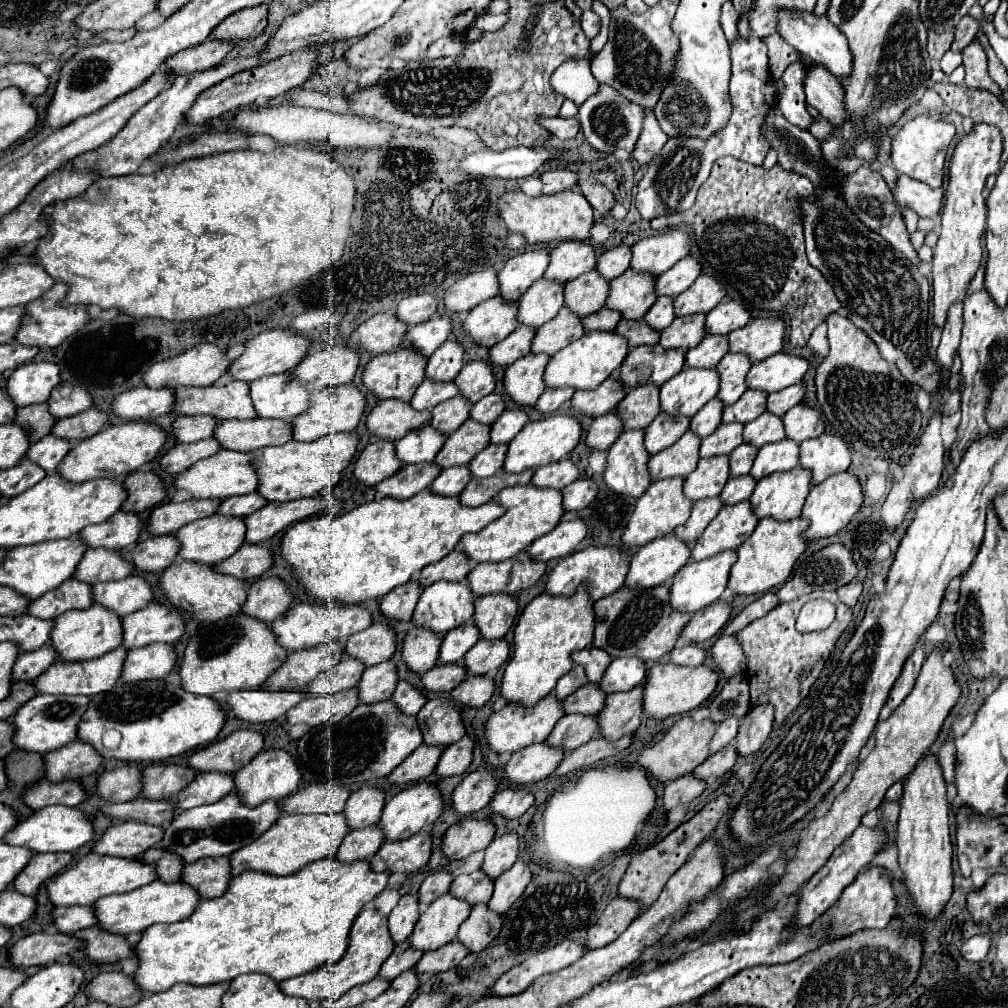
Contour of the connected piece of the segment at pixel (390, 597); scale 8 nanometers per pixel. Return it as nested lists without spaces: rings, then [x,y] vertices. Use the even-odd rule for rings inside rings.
[[[410,579],[380,599],[380,613],[392,621],[410,621],[420,593],[422,589],[416,579]]]

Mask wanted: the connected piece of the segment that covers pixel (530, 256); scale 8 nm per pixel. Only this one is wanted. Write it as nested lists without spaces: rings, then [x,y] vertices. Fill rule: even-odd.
[[[546,249],[524,251],[522,255],[510,257],[502,271],[498,271],[500,297],[506,303],[516,303],[534,281],[542,279],[546,267],[548,267]]]

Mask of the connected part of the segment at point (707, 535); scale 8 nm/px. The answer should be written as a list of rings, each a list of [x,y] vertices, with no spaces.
[[[748,501],[722,507],[692,547],[690,561],[710,559],[722,551],[738,549],[752,535],[756,523],[758,519],[754,517]]]

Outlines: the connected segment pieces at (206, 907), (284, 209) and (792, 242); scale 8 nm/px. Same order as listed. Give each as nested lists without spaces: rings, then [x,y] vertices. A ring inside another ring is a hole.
[[[320,859],[288,877],[274,877],[256,871],[246,871],[228,883],[228,891],[216,899],[202,899],[194,913],[172,925],[150,925],[134,951],[138,969],[132,973],[134,983],[142,993],[160,993],[174,983],[188,985],[216,985],[232,981],[242,973],[262,973],[272,981],[314,971],[324,963],[336,963],[348,947],[348,931],[362,905],[372,901],[388,881],[388,873],[374,873],[368,861],[350,865],[336,859]]]
[[[276,147],[272,155],[244,149],[232,153],[220,153],[204,159],[190,159],[176,167],[168,167],[156,171],[152,175],[126,175],[126,177],[100,177],[92,187],[86,189],[84,195],[60,201],[46,209],[52,219],[50,231],[52,237],[48,241],[40,239],[36,247],[36,263],[44,265],[44,269],[56,279],[70,285],[70,291],[64,303],[76,305],[100,305],[102,309],[118,307],[122,313],[134,317],[160,317],[168,321],[186,321],[200,319],[208,315],[218,315],[226,309],[242,309],[252,303],[270,299],[274,295],[286,293],[296,287],[300,281],[310,279],[312,275],[334,265],[344,253],[344,245],[350,237],[350,215],[354,211],[356,201],[356,185],[354,179],[346,173],[346,169],[332,159],[328,153],[316,153],[310,149],[298,147]]]
[[[722,157],[714,163],[712,173],[706,179],[706,183],[700,187],[696,205],[690,211],[674,217],[656,217],[650,221],[650,227],[652,229],[678,227],[690,221],[690,229],[696,237],[700,257],[714,269],[716,279],[720,279],[720,283],[724,283],[726,289],[736,293],[738,299],[748,309],[782,313],[788,319],[790,345],[804,347],[812,331],[820,323],[824,323],[828,315],[840,309],[840,301],[836,299],[836,293],[832,291],[832,285],[824,279],[824,275],[808,263],[808,257],[804,251],[802,201],[810,201],[810,203],[816,201],[814,187],[806,177],[784,171],[780,165],[774,165],[772,169],[762,169],[746,161],[740,161],[736,157]]]

